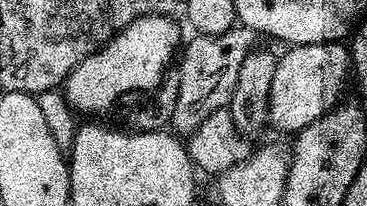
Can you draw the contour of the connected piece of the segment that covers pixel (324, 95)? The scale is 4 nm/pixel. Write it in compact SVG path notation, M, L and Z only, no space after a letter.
M343 41L306 44L305 46L289 45L285 50L288 51L284 55L281 53L276 59L274 80L270 83L267 125L292 136L309 126L314 120L321 118L341 101L340 93L343 92L344 85L348 82L348 74L350 78L350 50Z

